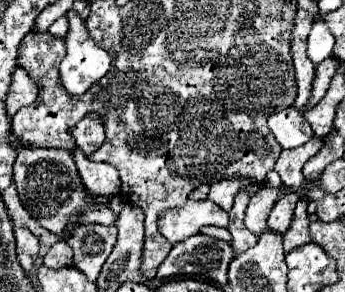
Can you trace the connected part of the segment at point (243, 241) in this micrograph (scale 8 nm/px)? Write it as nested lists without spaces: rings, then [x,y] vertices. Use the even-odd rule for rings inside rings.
[[[245,190],[240,191],[235,197],[233,209],[229,211],[227,231],[231,233],[231,241],[229,243],[233,247],[233,255],[235,257],[257,243],[257,237],[251,231],[247,231],[247,227],[244,225],[245,211],[249,200],[248,193]]]

